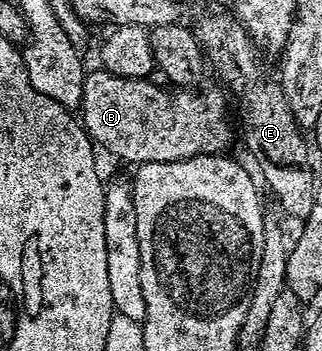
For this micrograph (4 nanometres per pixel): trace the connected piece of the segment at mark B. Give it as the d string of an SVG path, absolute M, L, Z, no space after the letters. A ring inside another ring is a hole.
M91 70L84 81L84 93L82 94L82 106L80 108L80 122L86 128L86 134L99 148L111 151L118 159L123 159L126 163L137 165L139 163L163 163L164 161L180 161L193 155L217 155L227 150L230 143L230 123L222 119L226 115L226 99L218 91L198 91L202 89L167 89L165 86L151 85L126 85L123 91L106 91L106 79L108 75L105 70Z

